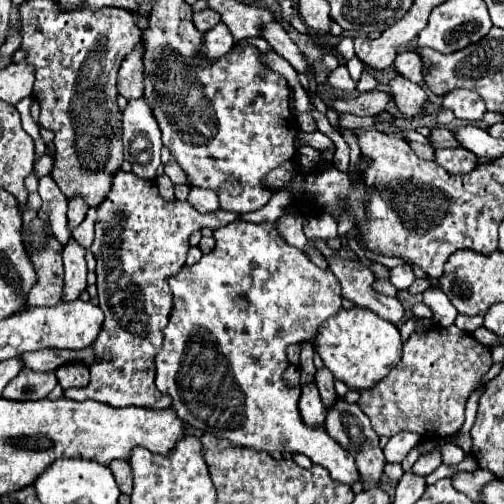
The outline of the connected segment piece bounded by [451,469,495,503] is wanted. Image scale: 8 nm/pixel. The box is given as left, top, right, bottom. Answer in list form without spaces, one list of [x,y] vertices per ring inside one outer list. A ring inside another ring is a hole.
[[[477,469],[473,473],[457,473],[451,477],[453,487],[461,493],[465,493],[471,501],[479,501],[481,499],[481,489],[483,485],[487,485],[487,481],[493,481],[495,475],[491,471],[485,469]]]

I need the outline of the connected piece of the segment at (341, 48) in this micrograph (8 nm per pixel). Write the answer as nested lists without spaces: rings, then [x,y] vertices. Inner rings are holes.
[[[350,37],[342,38],[339,44],[336,46],[338,53],[349,61],[354,55],[353,39]]]

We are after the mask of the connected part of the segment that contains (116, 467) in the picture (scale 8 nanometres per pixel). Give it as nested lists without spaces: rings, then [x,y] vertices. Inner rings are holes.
[[[113,461],[109,465],[109,469],[111,469],[121,493],[131,495],[131,491],[133,491],[133,471],[131,471],[129,461]]]

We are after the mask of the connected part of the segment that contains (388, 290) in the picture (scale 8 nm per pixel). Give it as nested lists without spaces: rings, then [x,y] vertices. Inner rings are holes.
[[[376,279],[373,282],[373,288],[374,290],[376,290],[377,292],[380,292],[382,294],[391,296],[391,297],[396,297],[398,291],[397,289],[395,289],[395,287],[393,287],[393,285],[391,284],[391,282],[387,279]]]

